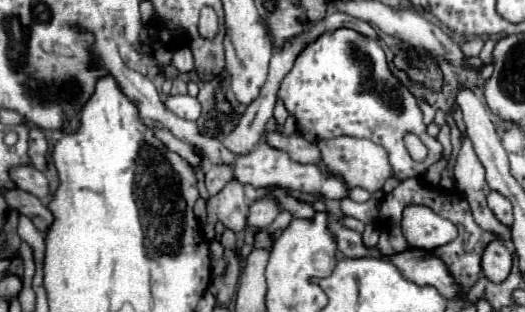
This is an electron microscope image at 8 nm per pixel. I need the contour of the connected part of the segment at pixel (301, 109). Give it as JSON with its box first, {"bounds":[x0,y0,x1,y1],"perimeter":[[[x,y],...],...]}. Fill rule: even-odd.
{"bounds":[279,30,441,180],"perimeter":[[[335,30],[333,34],[323,34],[315,44],[307,46],[301,52],[301,58],[297,58],[293,70],[281,82],[279,98],[285,102],[287,110],[295,116],[297,132],[303,138],[309,138],[311,142],[319,142],[323,138],[337,138],[337,136],[369,138],[369,140],[385,146],[385,150],[389,150],[389,162],[393,162],[393,174],[401,180],[411,178],[411,176],[421,176],[441,156],[441,144],[425,132],[425,124],[423,124],[423,116],[417,106],[417,100],[389,72],[385,54],[383,54],[381,46],[377,44],[377,40],[371,40],[353,30]],[[405,132],[417,134],[419,140],[427,146],[429,154],[423,162],[415,162],[409,156],[409,152],[403,144]]]}

